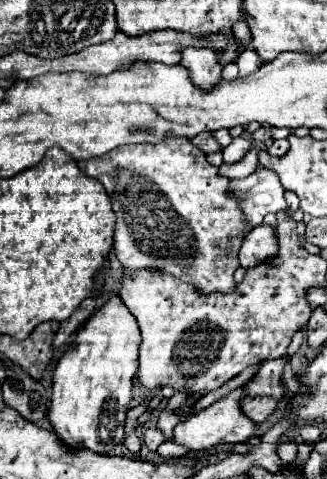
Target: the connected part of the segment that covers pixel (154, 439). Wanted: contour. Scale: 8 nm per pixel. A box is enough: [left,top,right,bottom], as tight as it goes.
[144,428,164,452]

